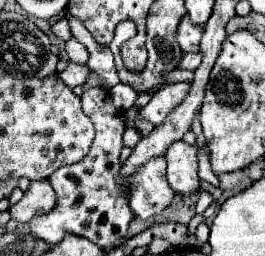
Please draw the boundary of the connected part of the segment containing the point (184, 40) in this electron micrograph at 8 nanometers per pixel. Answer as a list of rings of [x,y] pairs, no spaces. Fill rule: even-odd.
[[[183,16],[175,38],[177,38],[183,52],[197,52],[201,34],[203,34],[203,28],[195,28],[195,24],[191,24],[189,16]]]

